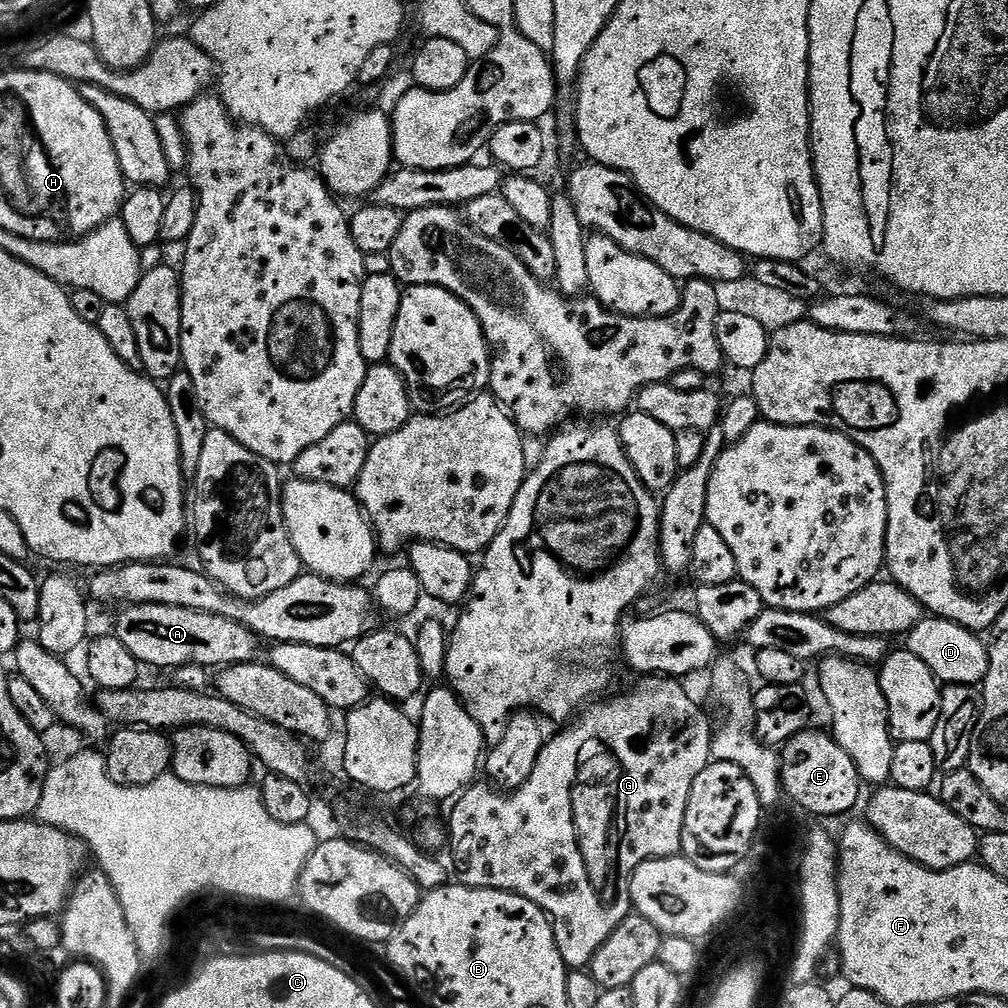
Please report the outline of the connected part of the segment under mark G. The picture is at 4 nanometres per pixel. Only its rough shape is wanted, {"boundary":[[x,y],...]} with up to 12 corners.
{"boundary":[[679,679],[473,783],[454,876],[533,900],[569,970],[680,852],[713,721]]}

